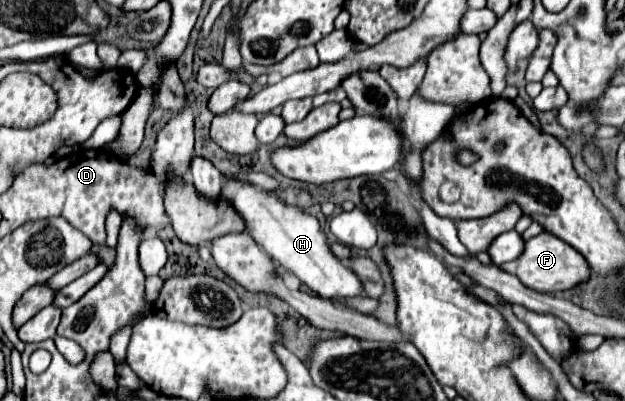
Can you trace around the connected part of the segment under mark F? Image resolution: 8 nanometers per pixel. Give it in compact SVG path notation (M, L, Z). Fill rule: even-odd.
M540 232L538 236L526 240L524 252L520 254L520 258L516 258L514 262L506 262L500 268L508 274L518 276L524 286L534 288L538 292L548 292L548 294L568 290L568 288L584 282L590 276L590 270L588 270L584 256L578 250L574 250L570 244L566 244L564 240L560 240L558 236L554 236L550 232Z

